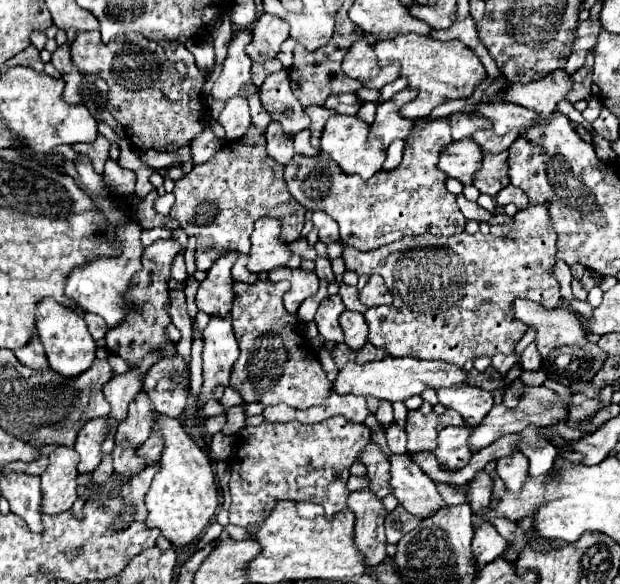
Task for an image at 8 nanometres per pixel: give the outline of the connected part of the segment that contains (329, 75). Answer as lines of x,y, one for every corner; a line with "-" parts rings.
336,20
336,32
324,48
318,48
316,52
308,52
300,44
294,48
294,64
290,68
290,86
292,86
294,96
300,100
300,104
304,108
310,104
322,106
330,94
360,90
360,82
346,78
340,68
342,58
350,46
352,46
352,22
350,20

